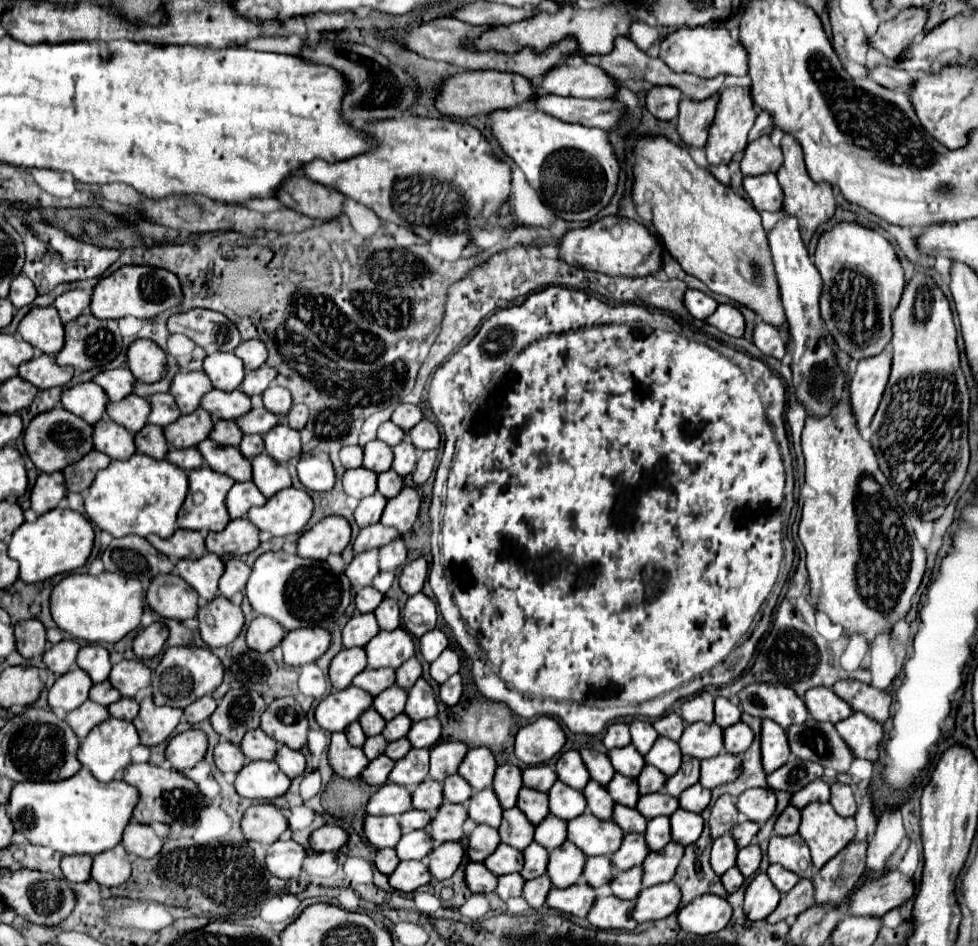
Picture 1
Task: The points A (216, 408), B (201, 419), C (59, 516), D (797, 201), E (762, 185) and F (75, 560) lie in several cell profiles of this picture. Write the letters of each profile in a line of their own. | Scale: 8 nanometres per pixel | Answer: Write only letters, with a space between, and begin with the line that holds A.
A
B
C F
D
E

